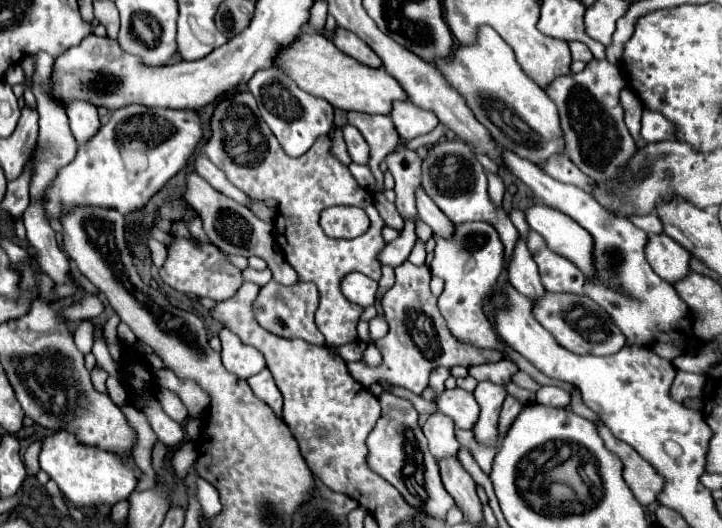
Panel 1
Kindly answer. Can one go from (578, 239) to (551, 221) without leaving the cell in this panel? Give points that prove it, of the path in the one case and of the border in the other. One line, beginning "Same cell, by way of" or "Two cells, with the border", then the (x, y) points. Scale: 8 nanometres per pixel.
Same cell, by way of (565, 230)

